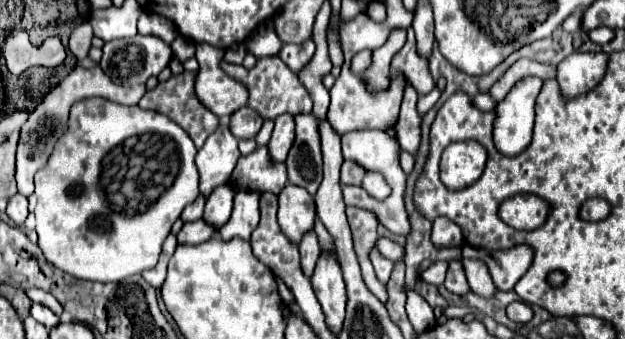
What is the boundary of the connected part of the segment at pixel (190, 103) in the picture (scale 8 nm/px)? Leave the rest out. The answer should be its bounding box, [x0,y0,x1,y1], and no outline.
[140,71,214,149]

